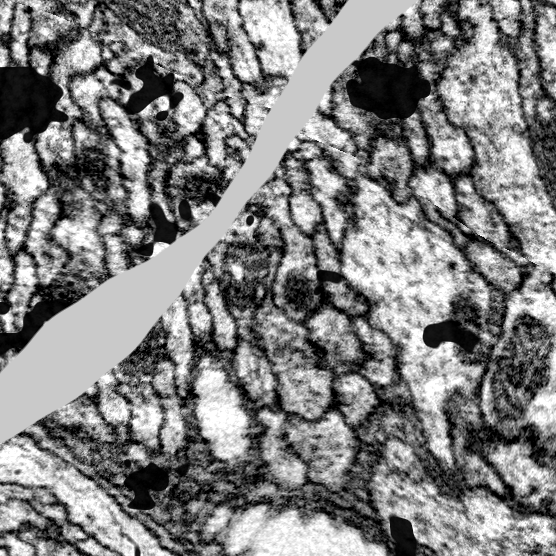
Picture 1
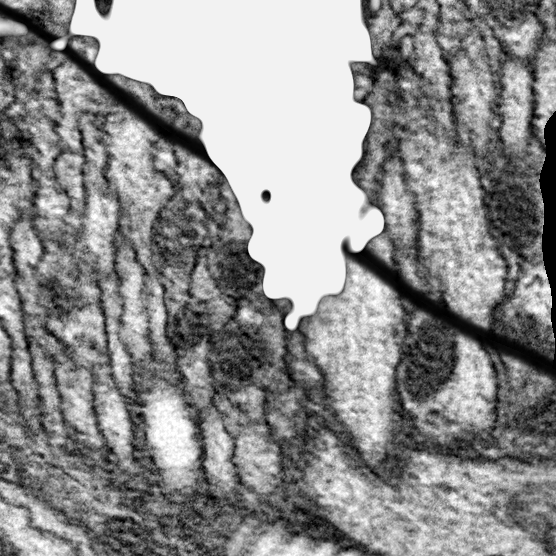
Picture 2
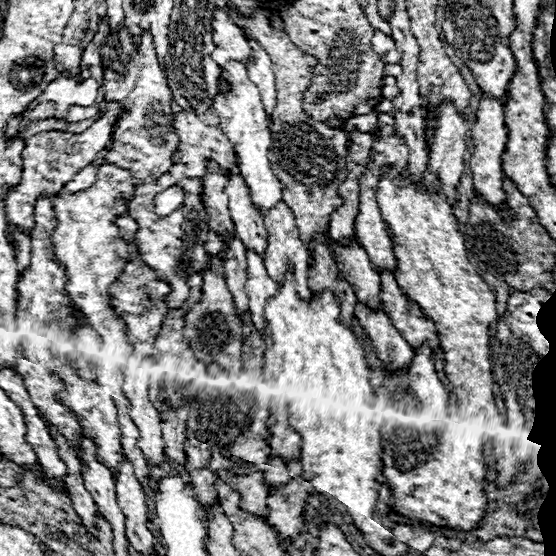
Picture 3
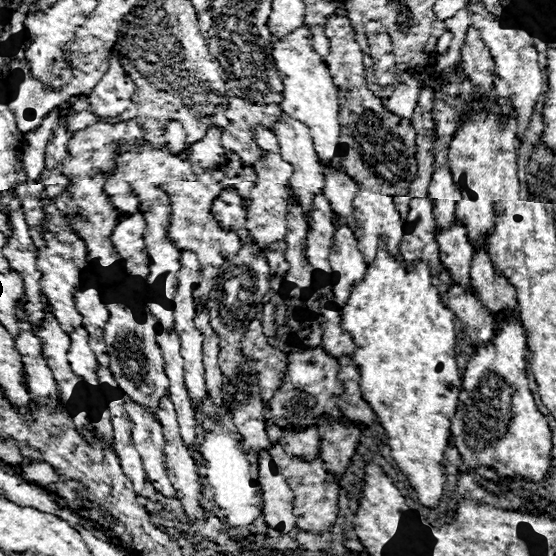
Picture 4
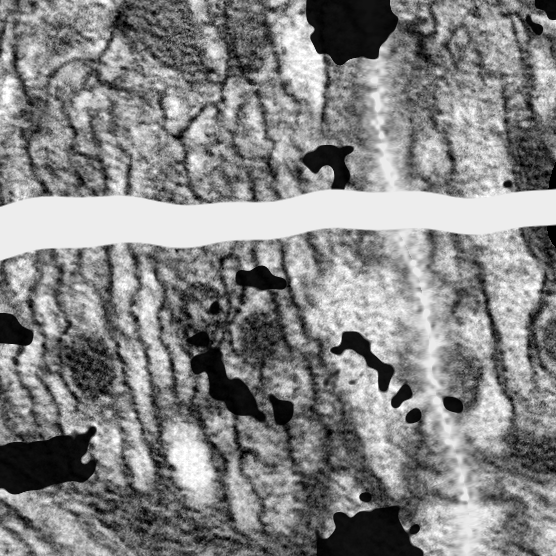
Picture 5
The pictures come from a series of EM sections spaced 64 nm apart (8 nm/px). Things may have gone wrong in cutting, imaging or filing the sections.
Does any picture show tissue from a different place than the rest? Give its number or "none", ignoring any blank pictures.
none

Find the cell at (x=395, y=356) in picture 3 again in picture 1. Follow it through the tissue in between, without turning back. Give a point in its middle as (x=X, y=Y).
(x=500, y=271)

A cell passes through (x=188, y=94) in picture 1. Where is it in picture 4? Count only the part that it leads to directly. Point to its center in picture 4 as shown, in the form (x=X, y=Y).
(x=174, y=131)

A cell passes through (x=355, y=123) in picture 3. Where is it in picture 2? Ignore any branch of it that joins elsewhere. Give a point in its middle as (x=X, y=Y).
(x=387, y=80)

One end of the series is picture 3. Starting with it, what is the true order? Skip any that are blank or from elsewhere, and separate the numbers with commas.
3, 2, 4, 5, 1

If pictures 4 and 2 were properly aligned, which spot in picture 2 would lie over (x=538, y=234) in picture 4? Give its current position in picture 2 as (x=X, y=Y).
(x=466, y=217)

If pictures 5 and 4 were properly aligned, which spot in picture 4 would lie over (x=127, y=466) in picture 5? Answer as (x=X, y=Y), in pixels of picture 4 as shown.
(x=169, y=464)

